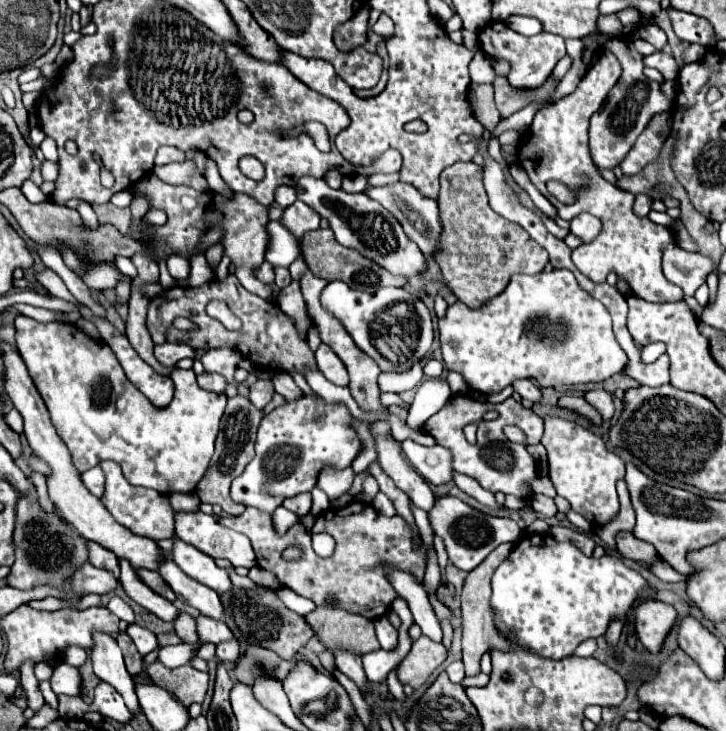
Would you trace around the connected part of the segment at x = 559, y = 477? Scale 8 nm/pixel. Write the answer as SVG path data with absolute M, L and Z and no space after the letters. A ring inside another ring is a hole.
M547 415L543 417L543 425L545 433L541 443L547 449L549 479L555 485L557 495L565 497L571 503L571 509L581 513L595 527L609 523L609 519L613 519L619 509L615 483L625 477L625 461L607 447L603 437L573 421Z

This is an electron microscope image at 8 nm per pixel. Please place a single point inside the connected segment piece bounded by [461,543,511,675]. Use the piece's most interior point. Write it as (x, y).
(479, 636)

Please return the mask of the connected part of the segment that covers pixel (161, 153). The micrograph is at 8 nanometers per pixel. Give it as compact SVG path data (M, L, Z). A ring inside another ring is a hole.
M161 147L157 151L157 157L155 157L155 165L181 163L181 161L185 161L185 153L181 153L179 149L173 149L173 147Z

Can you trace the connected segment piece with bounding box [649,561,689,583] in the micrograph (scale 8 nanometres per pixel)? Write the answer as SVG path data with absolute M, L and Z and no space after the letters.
M665 561L649 563L649 571L651 571L653 575L657 575L657 577L659 577L661 581L665 581L665 583L677 583L677 581L687 581L687 579L689 579L689 577L673 571L673 567L667 565Z

